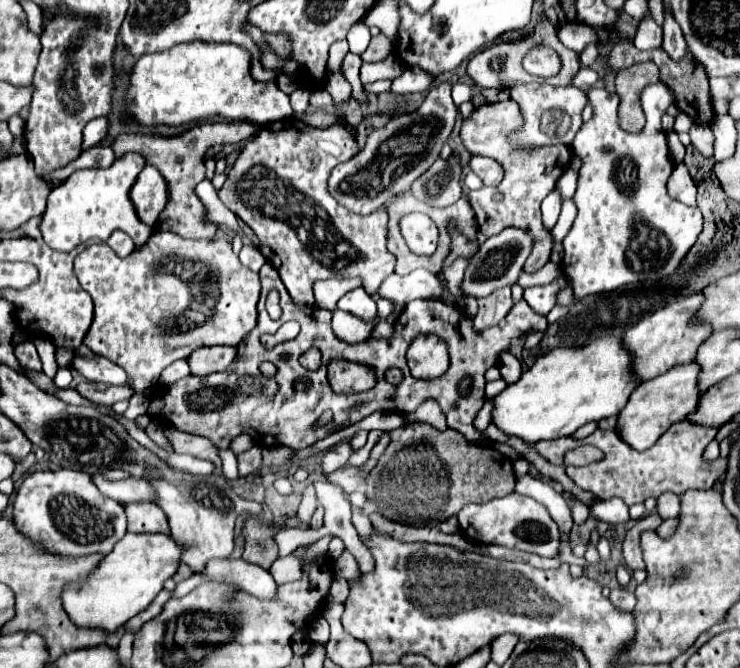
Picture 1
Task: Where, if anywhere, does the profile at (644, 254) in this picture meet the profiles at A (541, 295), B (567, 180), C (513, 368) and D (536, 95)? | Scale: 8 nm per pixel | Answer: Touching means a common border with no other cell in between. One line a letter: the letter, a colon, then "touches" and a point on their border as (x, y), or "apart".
A: touches (566, 278)
B: touches (576, 185)
C: apart
D: touches (576, 133)

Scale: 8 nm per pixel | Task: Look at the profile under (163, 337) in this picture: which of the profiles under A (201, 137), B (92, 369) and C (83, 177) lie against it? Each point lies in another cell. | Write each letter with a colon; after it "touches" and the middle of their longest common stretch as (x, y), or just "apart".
A: touches (186, 237)
B: touches (108, 360)
C: touches (147, 240)

